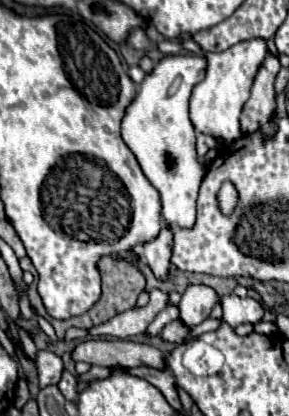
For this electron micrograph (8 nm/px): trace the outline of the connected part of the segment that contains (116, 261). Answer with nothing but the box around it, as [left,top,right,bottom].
[36,257,146,339]

